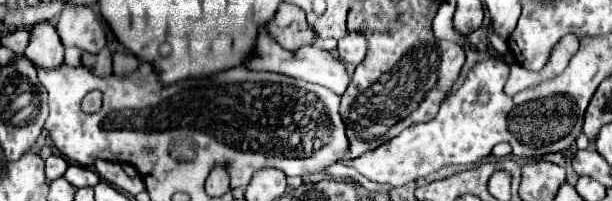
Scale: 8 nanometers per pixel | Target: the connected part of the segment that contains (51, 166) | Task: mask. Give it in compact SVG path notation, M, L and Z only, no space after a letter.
M50 155L50 157L46 159L46 177L48 177L48 181L54 181L54 179L62 177L64 171L66 171L66 167L68 167L68 163L66 163L64 157Z

